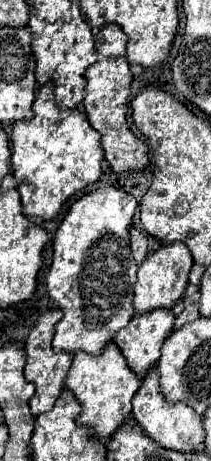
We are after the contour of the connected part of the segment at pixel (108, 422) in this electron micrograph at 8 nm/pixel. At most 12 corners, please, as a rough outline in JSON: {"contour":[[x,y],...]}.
{"contour":[[111,342],[75,354],[65,380],[75,418],[107,444],[141,380]]}

